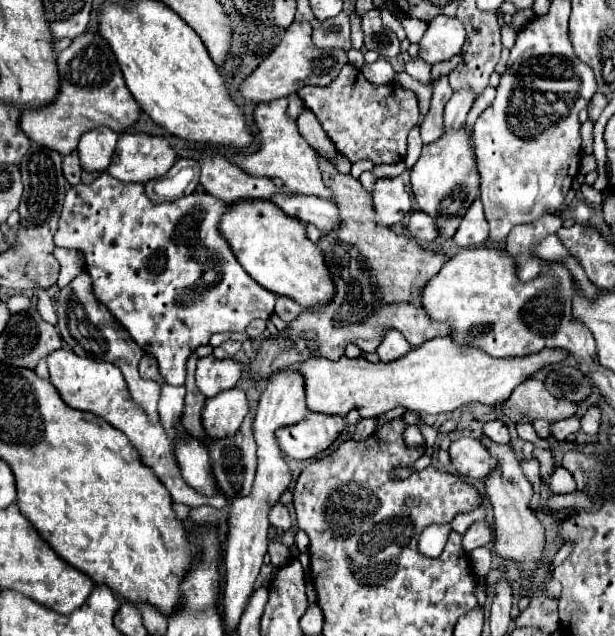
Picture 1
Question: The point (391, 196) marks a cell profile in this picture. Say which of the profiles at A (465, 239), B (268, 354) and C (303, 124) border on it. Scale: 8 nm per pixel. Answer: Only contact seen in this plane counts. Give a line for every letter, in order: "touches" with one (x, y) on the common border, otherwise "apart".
A: apart
B: touches (374, 214)
C: apart

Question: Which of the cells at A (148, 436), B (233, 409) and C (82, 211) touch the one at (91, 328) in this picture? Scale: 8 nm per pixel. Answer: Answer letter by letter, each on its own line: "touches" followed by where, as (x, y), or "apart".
A: touches (123, 378)
B: apart
C: touches (112, 314)

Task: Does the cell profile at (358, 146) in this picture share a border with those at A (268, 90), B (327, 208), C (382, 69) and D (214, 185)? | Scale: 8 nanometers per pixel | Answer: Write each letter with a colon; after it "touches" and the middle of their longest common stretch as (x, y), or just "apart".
A: touches (323, 85)
B: apart
C: touches (372, 82)
D: apart

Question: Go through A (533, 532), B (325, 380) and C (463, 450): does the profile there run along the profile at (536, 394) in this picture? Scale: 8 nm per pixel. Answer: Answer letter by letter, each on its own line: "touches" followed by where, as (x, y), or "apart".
A: apart
B: touches (517, 386)
C: apart

